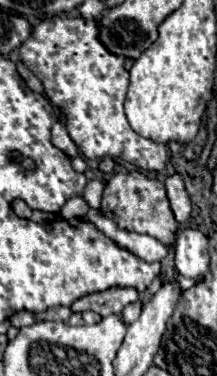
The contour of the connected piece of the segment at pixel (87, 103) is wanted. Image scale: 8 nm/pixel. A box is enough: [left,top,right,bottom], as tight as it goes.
[20,18,166,170]

